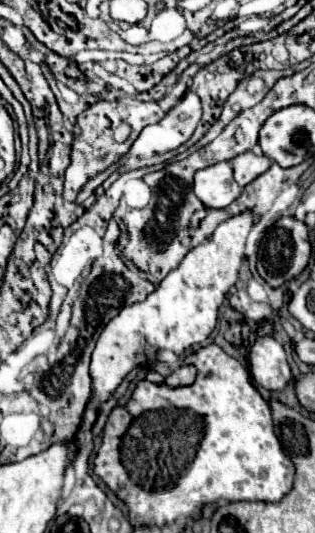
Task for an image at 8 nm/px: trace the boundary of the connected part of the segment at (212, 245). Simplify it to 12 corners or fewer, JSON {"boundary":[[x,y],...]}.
{"boundary":[[253,210],[221,222],[153,294],[105,326],[103,404],[159,350],[207,340],[239,280]]}

